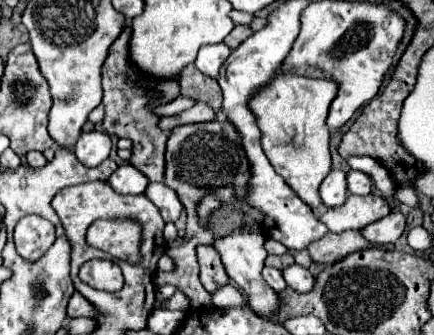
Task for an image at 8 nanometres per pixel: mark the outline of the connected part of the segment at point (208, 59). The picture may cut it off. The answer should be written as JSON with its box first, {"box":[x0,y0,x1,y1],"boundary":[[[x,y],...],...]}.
{"box":[194,43,230,79],"boundary":[[[224,43],[204,45],[204,47],[198,51],[198,57],[196,57],[196,63],[194,63],[194,65],[196,65],[206,77],[218,79],[220,69],[222,69],[222,63],[228,59],[228,55],[230,55],[230,49],[228,49]]]}

